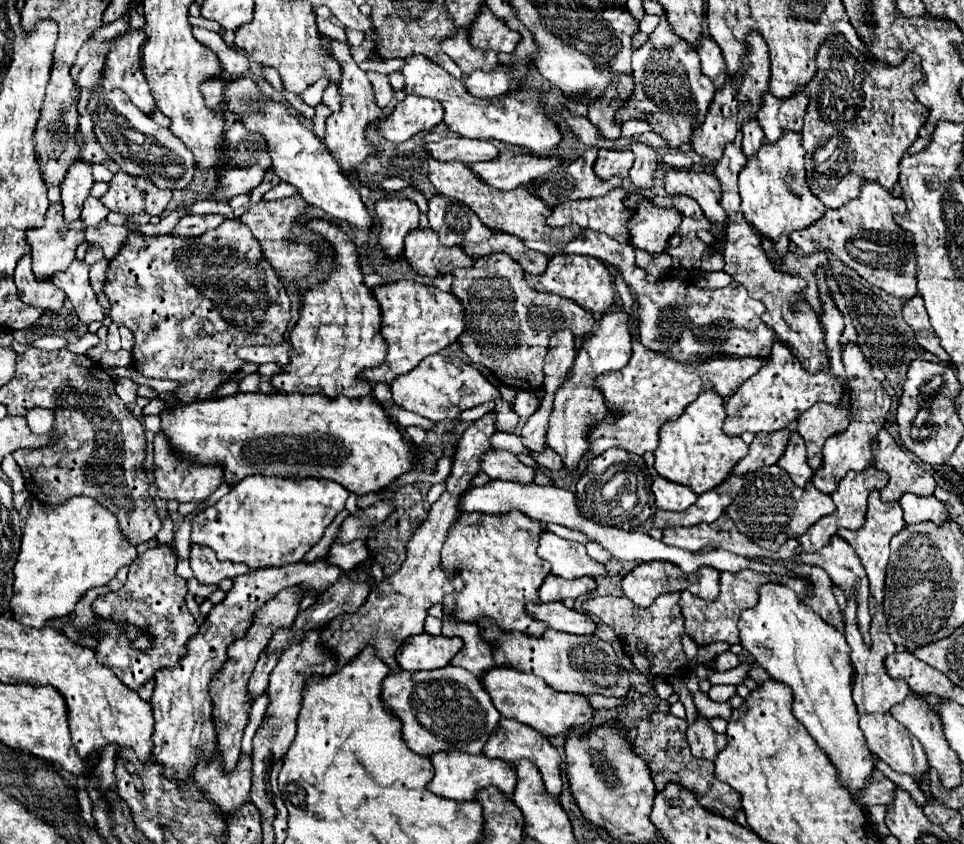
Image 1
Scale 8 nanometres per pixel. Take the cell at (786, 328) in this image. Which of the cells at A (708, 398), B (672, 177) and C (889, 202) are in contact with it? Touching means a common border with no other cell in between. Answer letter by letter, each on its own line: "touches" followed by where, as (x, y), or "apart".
A: apart
B: touches (721, 203)
C: touches (816, 252)

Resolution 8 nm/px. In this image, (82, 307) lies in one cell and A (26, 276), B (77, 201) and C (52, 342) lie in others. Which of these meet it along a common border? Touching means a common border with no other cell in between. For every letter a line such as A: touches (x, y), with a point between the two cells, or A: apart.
A: touches (59, 288)
B: apart
C: apart

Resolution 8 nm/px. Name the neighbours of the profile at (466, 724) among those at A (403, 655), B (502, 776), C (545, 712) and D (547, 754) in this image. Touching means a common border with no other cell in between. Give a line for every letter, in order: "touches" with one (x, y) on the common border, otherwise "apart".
A: touches (425, 670)
B: touches (456, 750)
C: touches (489, 697)
D: touches (490, 734)

